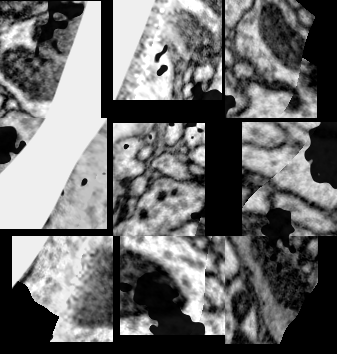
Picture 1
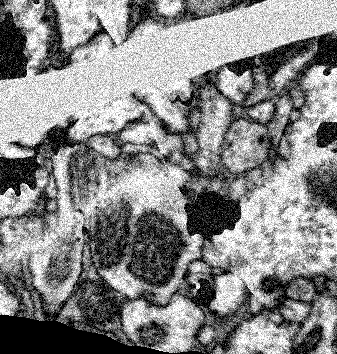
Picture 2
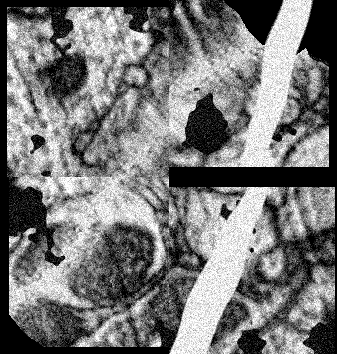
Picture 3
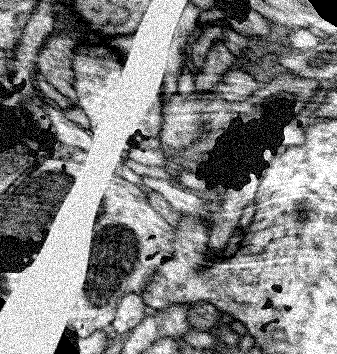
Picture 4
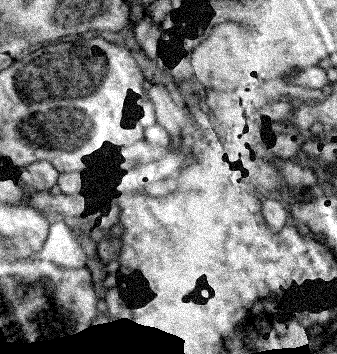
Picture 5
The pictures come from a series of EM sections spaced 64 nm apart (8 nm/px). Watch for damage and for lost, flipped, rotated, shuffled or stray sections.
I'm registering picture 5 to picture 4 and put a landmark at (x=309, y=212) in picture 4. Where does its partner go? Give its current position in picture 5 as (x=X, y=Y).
(x=222, y=249)

